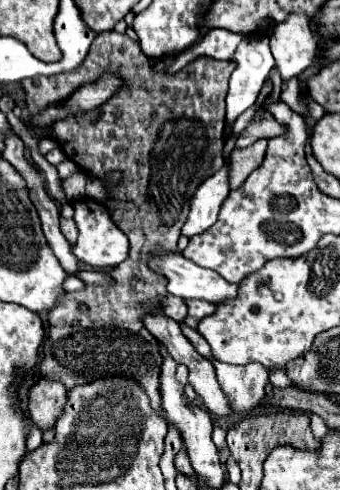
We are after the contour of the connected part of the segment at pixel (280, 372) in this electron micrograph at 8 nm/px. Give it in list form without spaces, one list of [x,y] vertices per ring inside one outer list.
[[[271,369],[269,374],[269,381],[274,389],[278,390],[293,385],[293,383],[287,377],[284,369]]]

